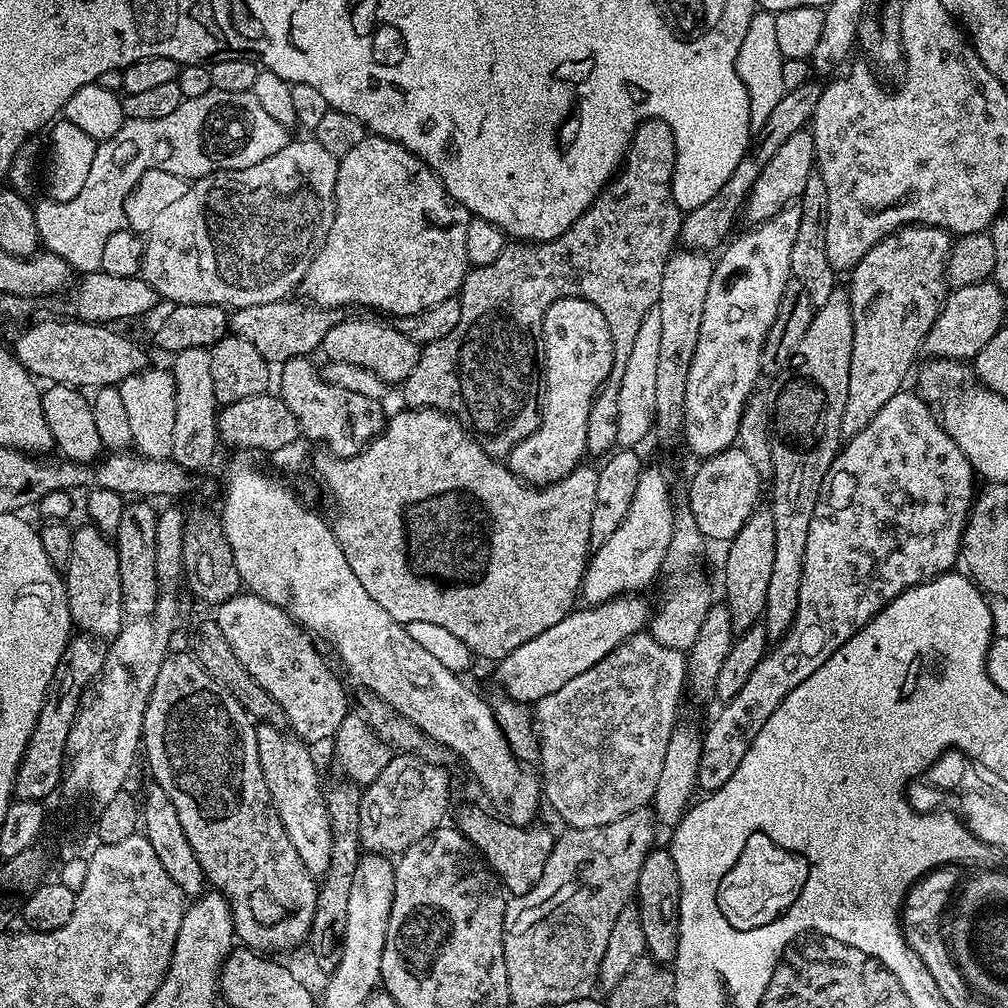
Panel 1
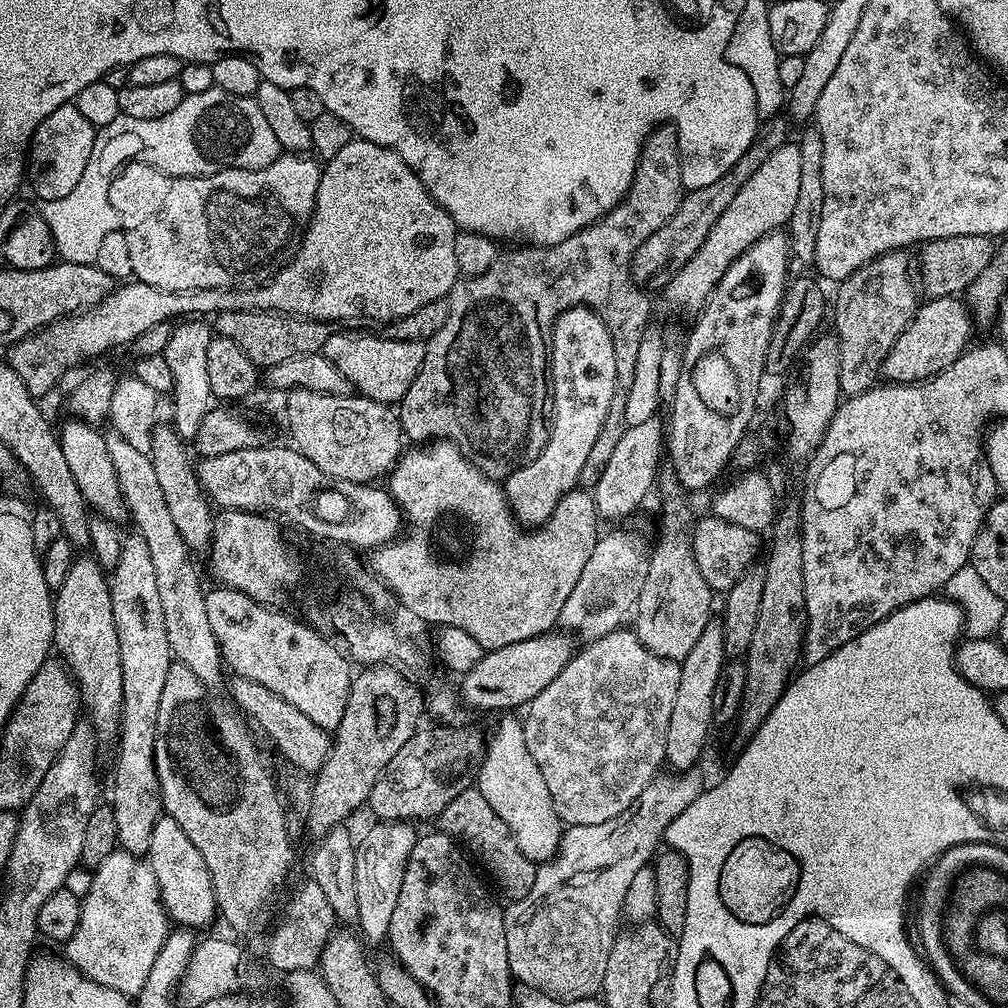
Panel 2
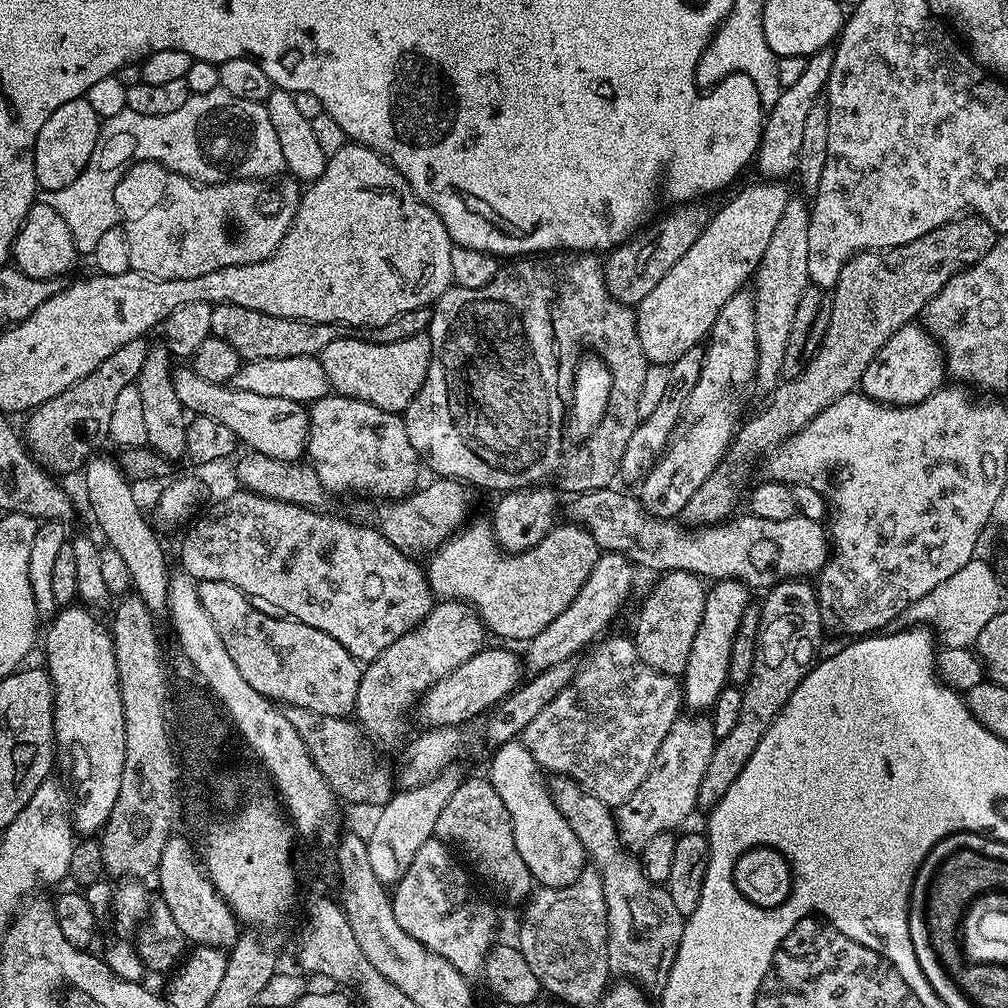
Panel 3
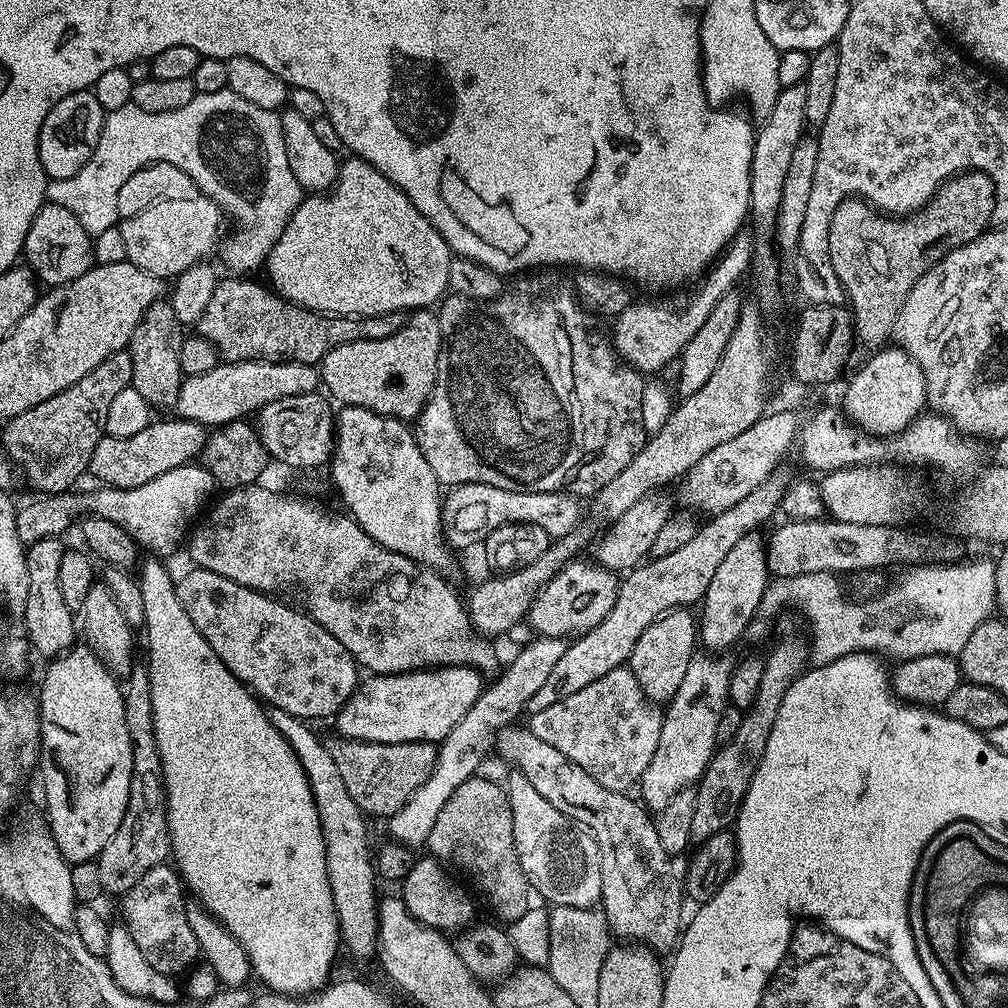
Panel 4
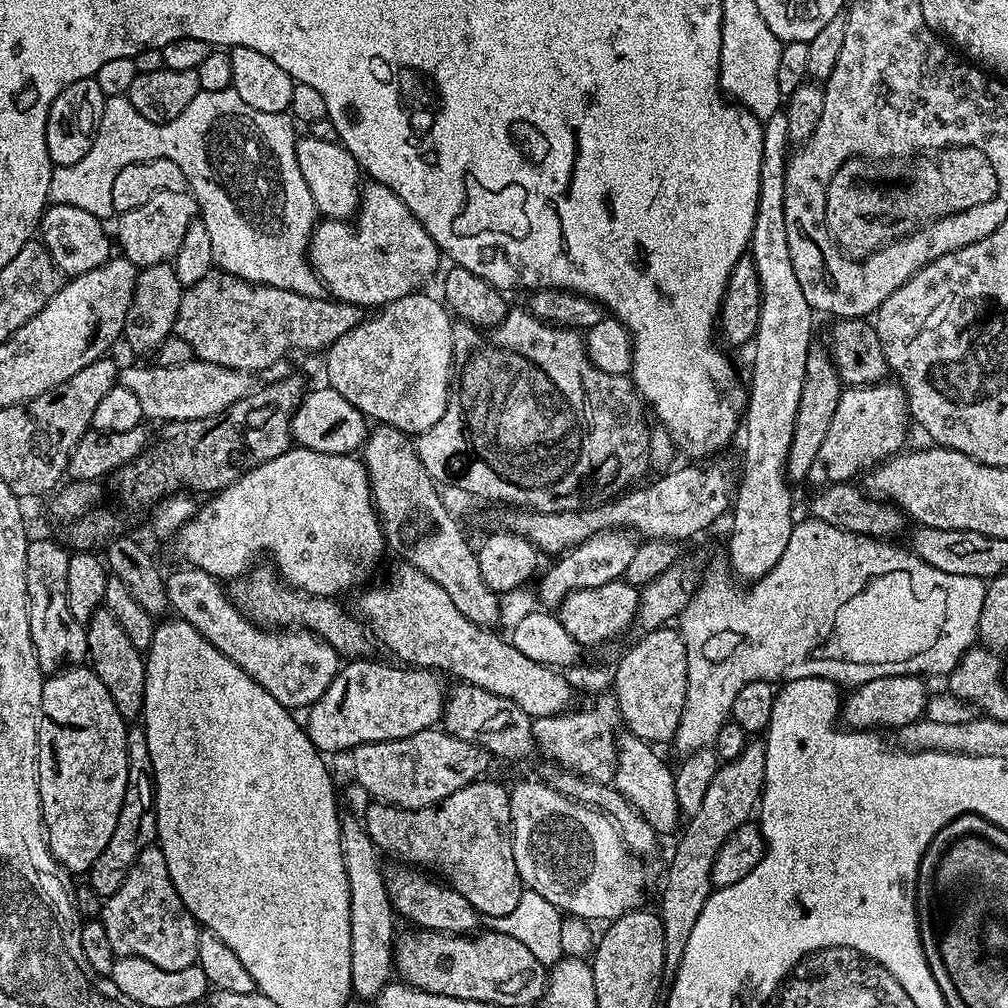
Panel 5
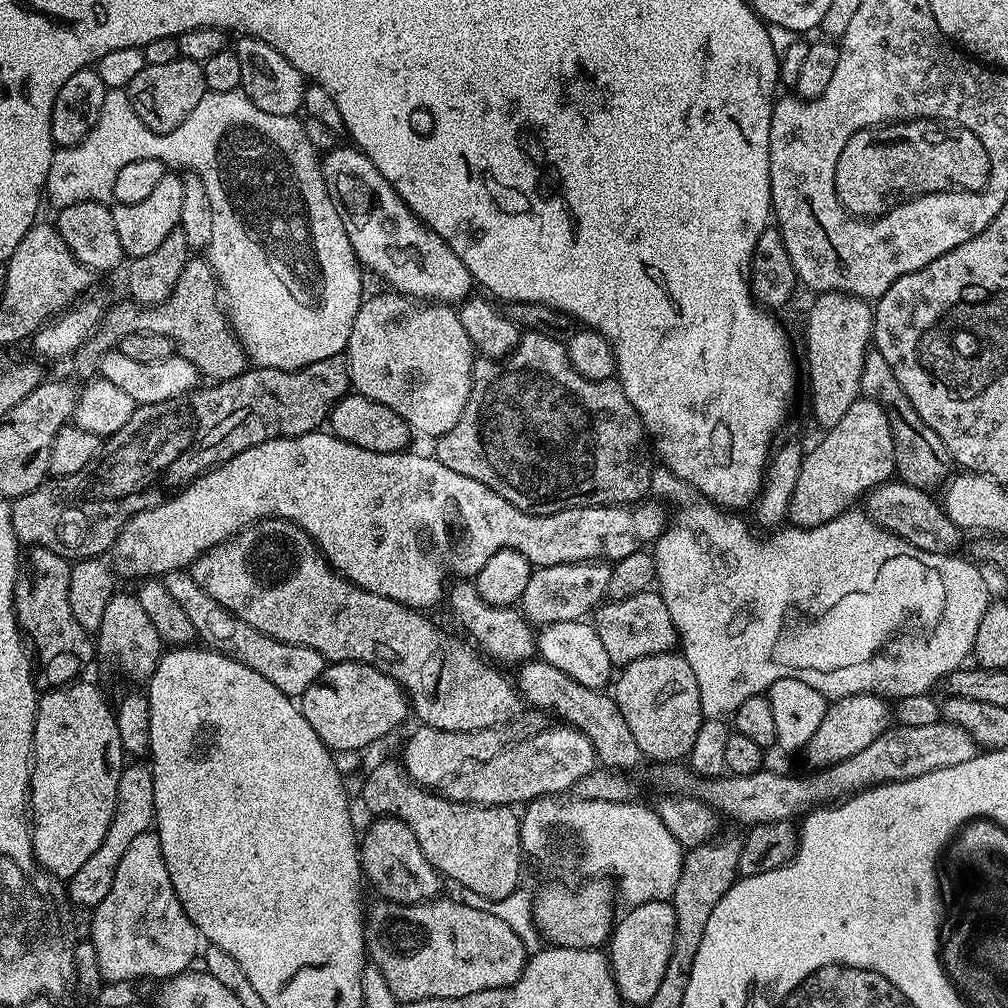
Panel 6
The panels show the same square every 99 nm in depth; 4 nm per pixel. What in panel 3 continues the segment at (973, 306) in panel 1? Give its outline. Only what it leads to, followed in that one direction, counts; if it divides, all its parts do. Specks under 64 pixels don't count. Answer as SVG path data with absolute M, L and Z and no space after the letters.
M913 322L904 324L896 333L888 339L882 346L882 350L878 350L878 354L870 362L870 366L866 366L866 370L862 374L859 387L865 396L872 400L879 400L885 404L917 404L926 398L930 398L930 394L934 394L946 380L946 369L944 366L944 353L940 351L940 345L937 344L935 336L928 331L927 328L919 323Z

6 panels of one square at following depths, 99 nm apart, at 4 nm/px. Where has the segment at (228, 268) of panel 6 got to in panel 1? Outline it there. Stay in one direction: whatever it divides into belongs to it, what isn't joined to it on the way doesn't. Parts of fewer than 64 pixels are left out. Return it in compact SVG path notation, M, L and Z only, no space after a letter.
M213 90L202 94L202 98L183 100L178 110L167 118L125 119L116 134L97 143L86 186L73 199L68 202L47 198L35 201L36 225L43 251L62 258L72 267L73 273L98 272L106 241L125 223L124 176L137 181L144 172L157 168L191 182L212 172L258 166L258 162L266 162L266 158L278 154L278 150L289 143L289 129L270 118L251 92L226 94Z

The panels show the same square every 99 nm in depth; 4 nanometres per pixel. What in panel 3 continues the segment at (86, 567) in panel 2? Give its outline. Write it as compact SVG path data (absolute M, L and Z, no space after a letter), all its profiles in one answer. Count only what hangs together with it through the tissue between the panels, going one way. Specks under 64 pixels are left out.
M64 606L51 617L48 633L43 633L44 660L56 695L54 710L54 748L68 759L70 792L74 797L72 827L84 838L92 838L103 832L114 802L122 790L122 774L126 762L126 726L122 710L122 694L118 678L116 648L112 644L112 633L96 621L97 613L88 606Z

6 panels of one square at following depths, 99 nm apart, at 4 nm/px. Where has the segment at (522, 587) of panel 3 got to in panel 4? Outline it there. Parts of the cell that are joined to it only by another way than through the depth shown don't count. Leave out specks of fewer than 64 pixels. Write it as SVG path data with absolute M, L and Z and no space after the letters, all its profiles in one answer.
M577 558L571 560L546 586L541 588L538 598L532 604L526 617L532 630L541 636L559 636L572 638L582 632L588 632L598 622L602 622L618 598L620 580L617 573L608 571L601 564L591 559Z

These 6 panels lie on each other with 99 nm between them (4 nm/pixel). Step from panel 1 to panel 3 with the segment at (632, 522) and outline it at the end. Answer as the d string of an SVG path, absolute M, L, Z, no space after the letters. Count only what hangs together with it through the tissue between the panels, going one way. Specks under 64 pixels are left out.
M619 552L601 554L574 602L570 602L570 606L566 606L566 610L562 610L562 614L542 630L542 634L534 634L534 638L527 641L525 648L528 649L522 652L527 671L532 674L545 672L550 666L558 666L558 662L572 660L591 640L596 639L627 602L632 592L632 571L634 565L627 556L621 556Z

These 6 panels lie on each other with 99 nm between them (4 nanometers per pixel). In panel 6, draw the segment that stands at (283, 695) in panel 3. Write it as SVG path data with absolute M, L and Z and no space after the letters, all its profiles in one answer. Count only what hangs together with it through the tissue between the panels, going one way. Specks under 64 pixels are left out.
M191 571L166 572L162 579L166 590L170 590L170 595L177 600L178 606L186 610L186 618L190 618L190 622L196 627L197 637L205 645L242 662L242 666L250 666L250 670L258 670L258 674L262 674L266 682L274 682L274 686L278 686L282 694L298 698L324 673L326 661L322 654L318 654L318 650L301 644L287 644L254 630L254 626L242 622L242 618L214 602L214 598L210 598L210 594L206 594L206 590L202 590L202 586L194 582Z

